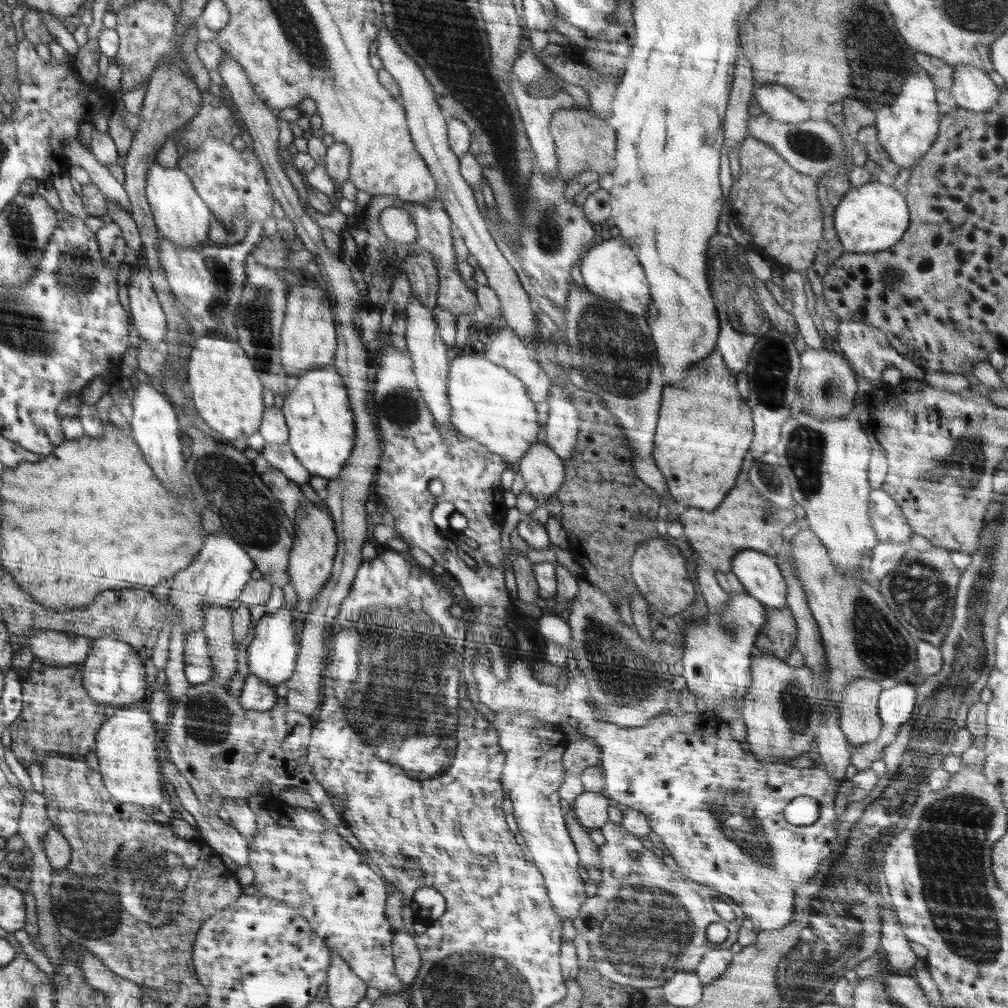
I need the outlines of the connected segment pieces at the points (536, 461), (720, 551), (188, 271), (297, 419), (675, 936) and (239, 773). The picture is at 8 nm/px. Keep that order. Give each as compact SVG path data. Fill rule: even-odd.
M536 441L524 456L515 464L524 480L526 491L534 497L536 508L545 506L546 501L557 494L565 478L564 460L562 460L544 441Z
M742 472L736 480L736 486L728 492L718 508L714 511L687 508L686 512L680 516L679 522L683 525L684 538L690 543L695 553L712 566L715 571L727 573L731 571L731 561L744 549L754 549L770 557L780 554L784 540L788 532L793 530L797 517L792 509L777 510L773 508L771 503L758 493L753 484L748 482L748 476Z
M252 221L244 240L235 245L211 244L201 249L175 245L160 235L160 259L165 277L184 311L196 323L218 328L222 334L230 334L234 330L234 314L238 310L240 294L244 288L244 261L253 246L262 239L262 226L260 221Z
M334 364L307 370L298 376L281 409L289 428L287 443L294 456L311 475L328 480L337 478L354 448L356 428L346 385Z
M608 821L600 830L604 835L605 844L599 846L601 878L597 882L597 893L584 901L576 920L572 921L577 932L583 934L589 942L590 959L602 977L618 986L632 986L638 991L642 991L642 988L663 986L679 971L695 971L704 955L711 950L730 949L732 944L737 942L745 914L736 904L734 914L738 918L735 918L734 922L724 922L712 906L712 898L720 898L720 892L696 884L684 878L682 874L670 870L663 859L642 845L641 838L630 834L622 825ZM631 850L638 852L638 861L630 857ZM712 922L722 922L729 930L728 937L721 944L712 943L706 938L706 927Z
M208 681L190 685L184 698L174 701L169 729L164 740L169 759L180 775L188 781L199 801L211 811L218 812L227 798L246 800L257 796L259 792L278 797L287 788L300 788L312 796L318 811L336 826L341 820L334 809L329 792L316 782L312 767L307 764L312 727L313 724L305 714L290 710L288 705L275 705L261 716L256 712L248 714L239 699L229 693L228 687Z

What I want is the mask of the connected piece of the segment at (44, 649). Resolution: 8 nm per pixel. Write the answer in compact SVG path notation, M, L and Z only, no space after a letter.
M54 630L32 631L24 639L36 660L53 667L83 663L93 643L92 637L77 636L72 640L68 634Z

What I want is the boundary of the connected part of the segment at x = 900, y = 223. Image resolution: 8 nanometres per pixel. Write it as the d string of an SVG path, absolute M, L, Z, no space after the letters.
M870 181L842 197L833 216L834 226L845 253L877 253L892 247L909 227L909 208L902 191Z

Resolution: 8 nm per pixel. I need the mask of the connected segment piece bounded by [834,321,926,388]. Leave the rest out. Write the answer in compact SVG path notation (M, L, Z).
M841 321L838 328L840 331L834 339L839 342L843 355L851 362L855 373L874 381L876 388L883 384L882 372L889 367L899 368L903 378L924 379L925 370L904 358L893 346L890 346L886 335L879 328L856 321Z

